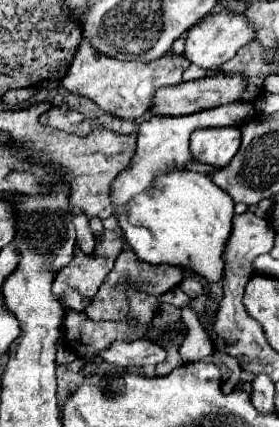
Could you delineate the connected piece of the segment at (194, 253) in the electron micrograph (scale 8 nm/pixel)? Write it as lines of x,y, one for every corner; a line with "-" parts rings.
227,103
217,109
205,109
193,115
183,117
151,117
143,125
139,125
139,139
137,139
137,155
133,157
133,163
124,169
115,181
113,181
113,205
115,213
119,215
119,227
125,233
127,243
131,245
133,253
151,265
173,265
181,267
185,271
191,271
199,277
203,277
209,285
223,279
225,273
225,245
231,235
231,219
233,219
233,199
213,185
211,177
205,173
195,171
183,171
181,165
185,165
191,159
189,153
189,137
195,129
203,127
239,127
245,121
251,121
257,115
253,103

